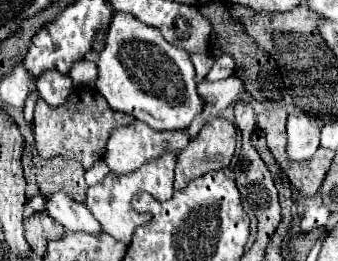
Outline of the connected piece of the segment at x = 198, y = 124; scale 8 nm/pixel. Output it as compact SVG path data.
M236 76L226 78L226 80L218 80L218 82L200 80L198 82L198 96L204 100L204 110L188 126L187 130L190 132L190 136L194 138L206 120L220 116L220 112L224 112L228 106L236 104L240 98L240 90L242 90L242 80L238 80Z

